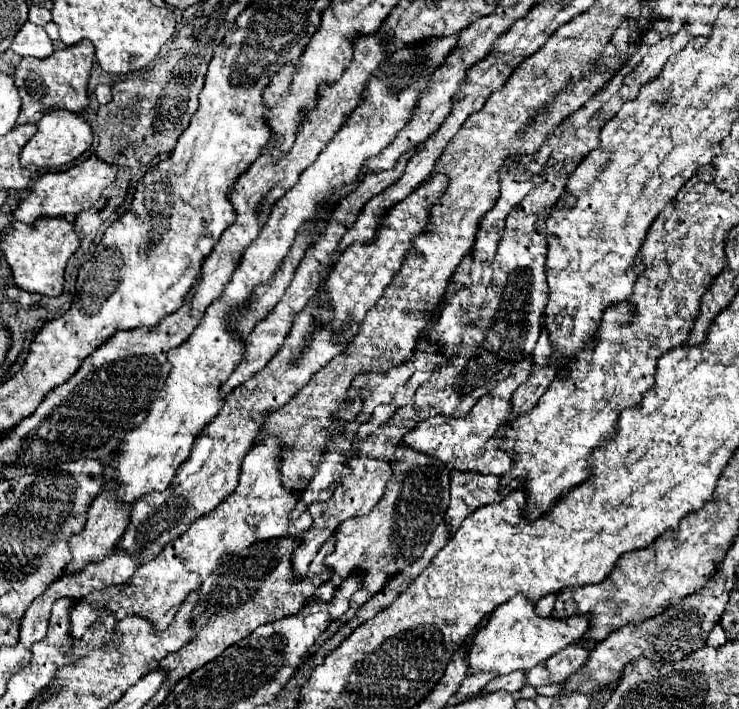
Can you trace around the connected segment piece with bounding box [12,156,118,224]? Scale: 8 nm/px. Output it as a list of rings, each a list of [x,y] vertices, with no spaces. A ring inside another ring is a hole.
[[[90,156],[82,164],[76,164],[64,172],[48,172],[36,180],[36,186],[30,192],[30,196],[20,202],[20,206],[12,216],[14,220],[32,224],[34,220],[42,217],[66,216],[66,214],[78,214],[82,210],[88,210],[98,202],[102,190],[116,180],[116,170],[118,170],[116,166],[102,162],[96,156]]]

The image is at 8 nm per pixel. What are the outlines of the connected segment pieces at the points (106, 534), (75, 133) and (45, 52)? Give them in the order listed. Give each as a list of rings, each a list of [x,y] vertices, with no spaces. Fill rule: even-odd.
[[[102,490],[102,494],[92,502],[92,506],[88,510],[84,530],[70,538],[72,560],[66,564],[64,574],[82,572],[94,560],[102,560],[104,556],[108,556],[112,552],[112,548],[118,544],[118,540],[124,534],[124,530],[126,530],[126,524],[128,524],[128,518],[130,518],[130,510],[132,508],[118,508],[118,504],[114,504],[114,500],[110,500],[110,492]]]
[[[54,110],[42,116],[42,120],[38,122],[38,132],[20,152],[20,164],[38,168],[58,168],[82,156],[90,148],[90,144],[92,144],[92,128],[88,122],[84,122],[78,114],[66,110]]]
[[[26,22],[22,26],[22,30],[14,36],[10,48],[20,56],[34,56],[34,58],[48,58],[54,52],[52,40],[48,38],[46,30],[32,22]]]

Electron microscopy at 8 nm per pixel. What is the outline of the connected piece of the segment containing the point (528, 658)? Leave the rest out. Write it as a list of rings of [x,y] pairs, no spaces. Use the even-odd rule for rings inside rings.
[[[514,596],[506,604],[498,606],[484,628],[480,628],[466,652],[468,668],[478,672],[492,672],[496,676],[504,676],[516,670],[528,672],[536,664],[548,660],[558,654],[566,646],[578,642],[588,628],[588,616],[570,616],[570,618],[540,618],[534,614],[534,604],[530,604],[524,596]]]

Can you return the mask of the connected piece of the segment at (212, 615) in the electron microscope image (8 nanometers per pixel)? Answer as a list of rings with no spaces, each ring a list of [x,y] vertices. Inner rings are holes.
[[[296,538],[254,544],[222,562],[202,582],[200,598],[192,610],[194,638],[176,652],[180,660],[160,660],[158,664],[158,668],[166,672],[166,682],[176,684],[184,676],[190,676],[194,670],[220,656],[226,648],[252,634],[256,626],[276,622],[300,610],[306,598],[302,598],[302,588],[294,582],[290,568],[290,552],[294,550],[294,544]]]

